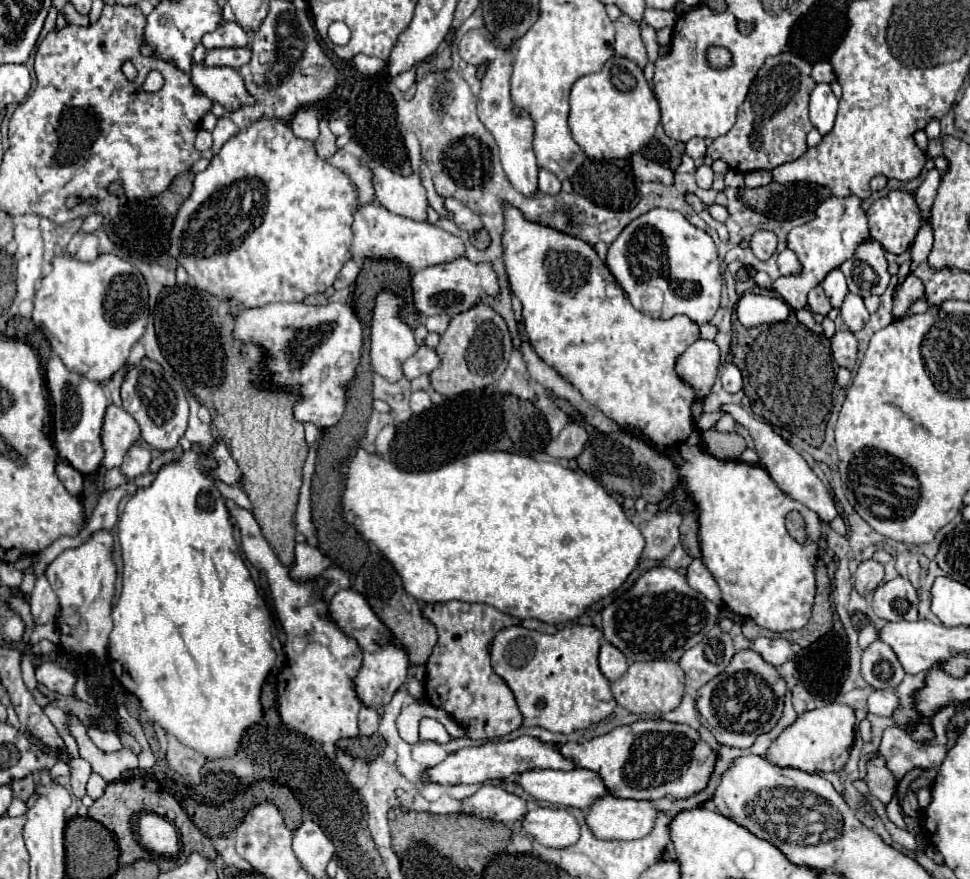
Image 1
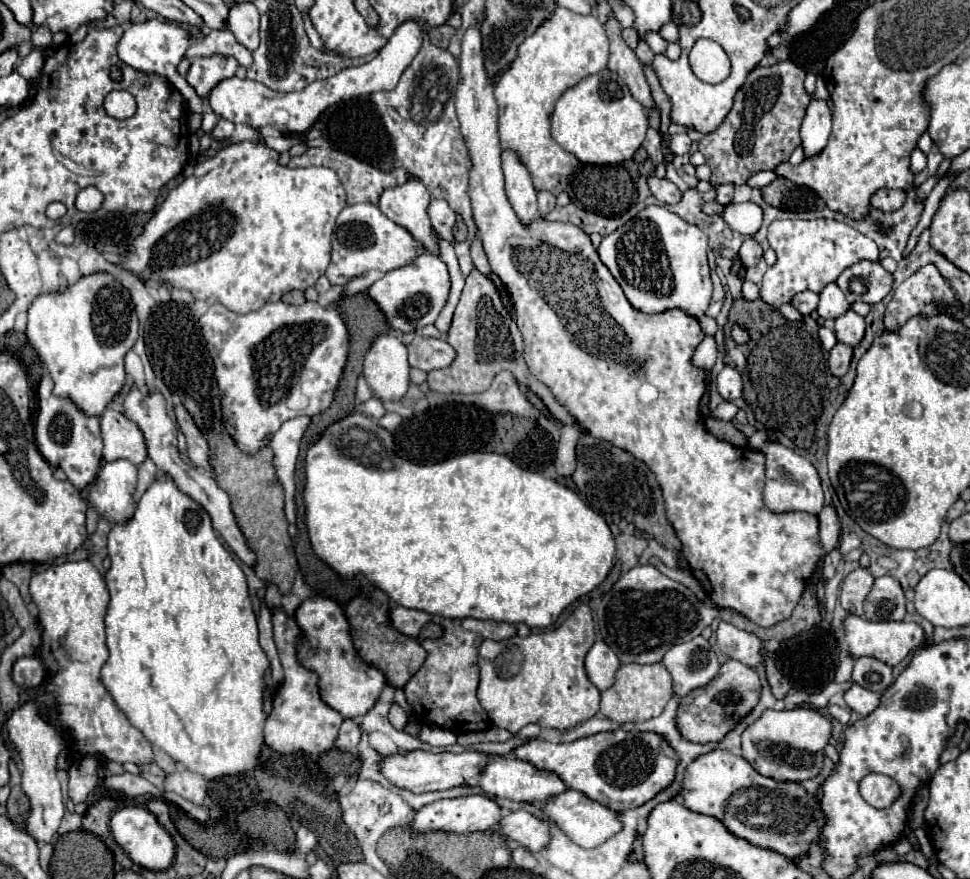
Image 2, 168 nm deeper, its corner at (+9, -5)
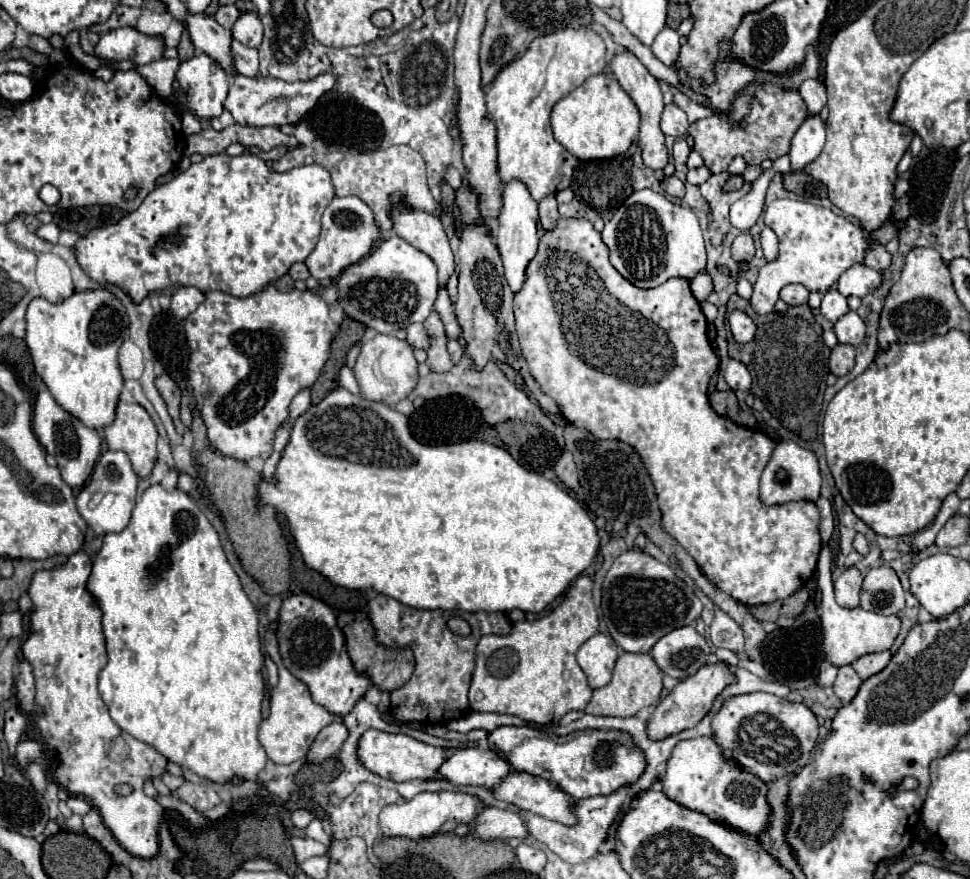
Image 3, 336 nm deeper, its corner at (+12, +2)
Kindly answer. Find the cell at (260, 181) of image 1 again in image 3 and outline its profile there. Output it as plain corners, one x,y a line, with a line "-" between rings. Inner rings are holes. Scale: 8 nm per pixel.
212,154
202,162
180,172
172,182
154,188
138,210
126,214
120,222
92,228
74,244
80,268
100,284
122,288
134,304
140,304
150,292
168,286
196,286
204,294
220,290
232,296
250,296
288,272
294,262
304,262
316,246
320,218
334,198
328,170
318,164
300,166
278,174
254,154

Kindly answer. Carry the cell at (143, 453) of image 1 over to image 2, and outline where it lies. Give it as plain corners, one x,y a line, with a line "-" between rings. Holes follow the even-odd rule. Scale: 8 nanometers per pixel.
117,459
115,463
105,463
93,483
89,501
95,505
101,517
111,523
127,519
133,511
131,495
137,485
137,467
127,463
127,459

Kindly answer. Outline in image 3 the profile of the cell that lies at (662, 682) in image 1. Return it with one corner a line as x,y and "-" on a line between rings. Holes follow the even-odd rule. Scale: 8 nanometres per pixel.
624,652
614,666
614,674
610,684
592,692
592,700
586,706
586,714
594,716
634,716
642,708
650,708
660,700
662,692
662,672
656,662
648,654
632,654

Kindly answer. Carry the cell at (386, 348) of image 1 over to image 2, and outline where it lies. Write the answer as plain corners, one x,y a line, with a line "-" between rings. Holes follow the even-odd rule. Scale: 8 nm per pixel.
379,335
365,355
363,377
381,401
401,399
409,385
407,347
393,335

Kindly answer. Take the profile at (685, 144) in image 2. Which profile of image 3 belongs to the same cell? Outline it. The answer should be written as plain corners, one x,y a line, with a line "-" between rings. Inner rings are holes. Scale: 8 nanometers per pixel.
674,102
664,106
664,112
662,112
662,132
668,134
668,136
686,136
688,134
688,118
686,118
686,112
682,108
678,108

